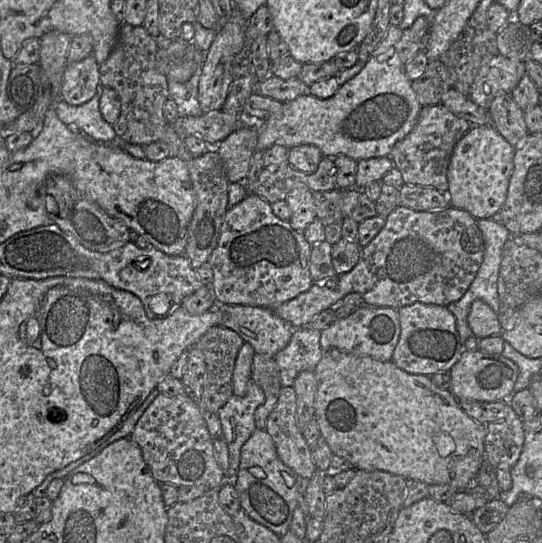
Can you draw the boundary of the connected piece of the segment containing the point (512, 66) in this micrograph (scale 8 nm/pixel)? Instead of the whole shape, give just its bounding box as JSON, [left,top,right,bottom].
[468,55,525,110]

